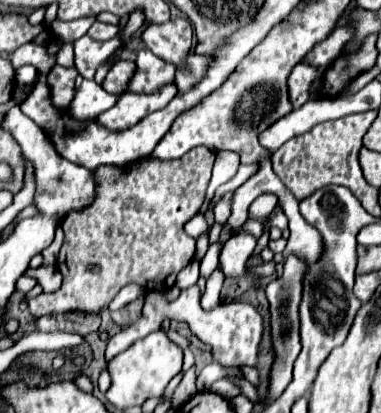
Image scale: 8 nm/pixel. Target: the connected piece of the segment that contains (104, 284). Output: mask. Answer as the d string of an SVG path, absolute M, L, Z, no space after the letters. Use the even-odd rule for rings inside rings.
M195 146L177 160L157 160L157 158L141 158L141 162L133 162L133 166L125 166L125 170L117 170L117 166L101 166L101 170L93 170L95 178L95 200L85 210L69 212L63 220L65 242L61 246L57 258L57 270L63 274L63 286L51 294L39 294L31 300L31 314L35 318L47 314L61 312L97 312L105 310L109 302L117 296L117 292L125 284L139 284L143 290L165 292L173 288L177 274L193 260L195 240L183 230L183 224L199 212L203 206L205 190L211 180L215 154L205 150L205 146ZM89 266L101 266L99 272L89 272Z

